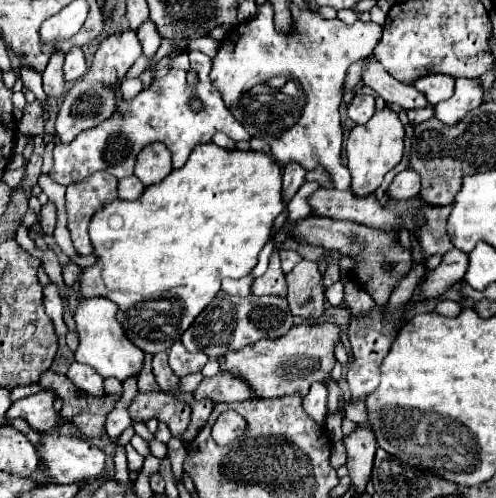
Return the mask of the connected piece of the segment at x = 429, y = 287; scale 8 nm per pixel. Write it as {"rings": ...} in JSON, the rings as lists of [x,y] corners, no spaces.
{"rings":[[[451,249],[447,255],[443,255],[441,265],[425,275],[421,297],[435,297],[445,293],[451,285],[455,285],[459,279],[465,277],[467,263],[469,263],[469,253],[461,249]]]}

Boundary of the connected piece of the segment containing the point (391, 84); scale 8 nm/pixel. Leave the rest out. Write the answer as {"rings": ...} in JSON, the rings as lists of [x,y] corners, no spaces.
{"rings":[[[371,63],[365,67],[363,83],[393,107],[401,107],[409,111],[409,109],[421,109],[429,105],[423,93],[419,93],[413,85],[405,85],[393,79],[379,63]]]}

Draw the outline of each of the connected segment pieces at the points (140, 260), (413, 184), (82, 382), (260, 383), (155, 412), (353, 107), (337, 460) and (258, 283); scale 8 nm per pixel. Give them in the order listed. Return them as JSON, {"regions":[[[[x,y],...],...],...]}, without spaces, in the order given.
{"regions":[[[[203,143],[191,151],[181,169],[173,169],[161,183],[147,187],[141,199],[111,201],[109,207],[93,215],[89,237],[99,263],[83,269],[81,295],[103,295],[115,301],[119,305],[117,321],[141,351],[151,355],[167,351],[211,303],[223,277],[239,279],[257,265],[259,251],[269,241],[275,219],[287,209],[283,199],[281,165],[271,155],[251,149],[229,151],[215,143]]],[[[409,167],[395,175],[391,185],[387,187],[387,193],[393,199],[409,199],[415,197],[419,189],[421,189],[421,175]]],[[[73,363],[67,371],[67,377],[79,387],[89,391],[95,397],[101,397],[103,391],[103,377],[99,377],[99,373],[95,373],[95,369],[91,369],[89,365],[81,365],[81,363]]],[[[315,323],[315,325],[297,325],[283,339],[263,339],[243,351],[227,351],[221,357],[223,371],[235,371],[257,393],[257,397],[283,397],[299,395],[307,397],[311,383],[325,381],[335,367],[335,345],[341,341],[341,327],[337,323]]],[[[139,391],[129,403],[129,415],[133,425],[157,419],[169,427],[175,439],[181,439],[191,421],[191,407],[185,401],[179,401],[177,397],[163,391]]],[[[369,94],[353,97],[347,107],[347,113],[355,123],[367,123],[375,113],[375,97]]],[[[339,441],[333,443],[333,449],[331,449],[331,465],[335,469],[339,469],[345,463],[345,459],[347,459],[347,453],[343,451],[343,445]]],[[[273,251],[265,275],[257,277],[251,289],[253,289],[253,295],[281,295],[281,297],[287,295],[287,281],[285,281],[285,273],[281,271],[279,253]]]]}

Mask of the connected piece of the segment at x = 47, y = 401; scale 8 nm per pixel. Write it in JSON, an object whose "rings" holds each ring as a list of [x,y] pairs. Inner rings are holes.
{"rings":[[[41,391],[41,393],[15,401],[11,405],[11,409],[7,411],[7,417],[25,419],[35,431],[47,431],[47,429],[63,423],[59,413],[53,411],[53,393],[49,393],[49,391]]]}

